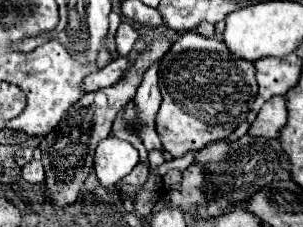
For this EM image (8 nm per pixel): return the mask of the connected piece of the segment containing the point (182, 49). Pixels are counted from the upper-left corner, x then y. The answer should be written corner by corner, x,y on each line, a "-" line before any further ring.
191,32
183,34
163,56
159,88
163,102
157,112
157,134
163,148
173,158
181,158
187,152
201,150
209,142
227,138
247,120
257,94
255,66
237,60
221,40

